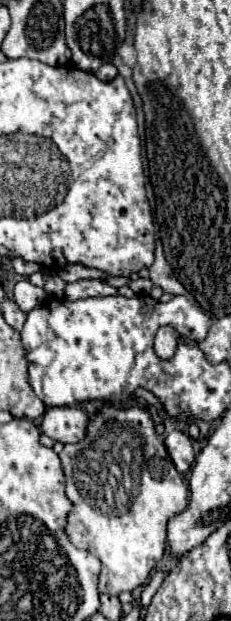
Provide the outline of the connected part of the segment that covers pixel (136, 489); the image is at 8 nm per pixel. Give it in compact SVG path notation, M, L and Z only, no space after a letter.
M141 406L125 410L103 408L89 420L89 434L85 442L65 444L59 458L65 470L67 496L73 502L73 512L69 514L67 526L71 542L101 560L101 594L119 596L121 592L133 592L145 584L155 564L163 558L167 546L167 522L187 508L187 486L175 470L163 440L155 434L149 412Z

